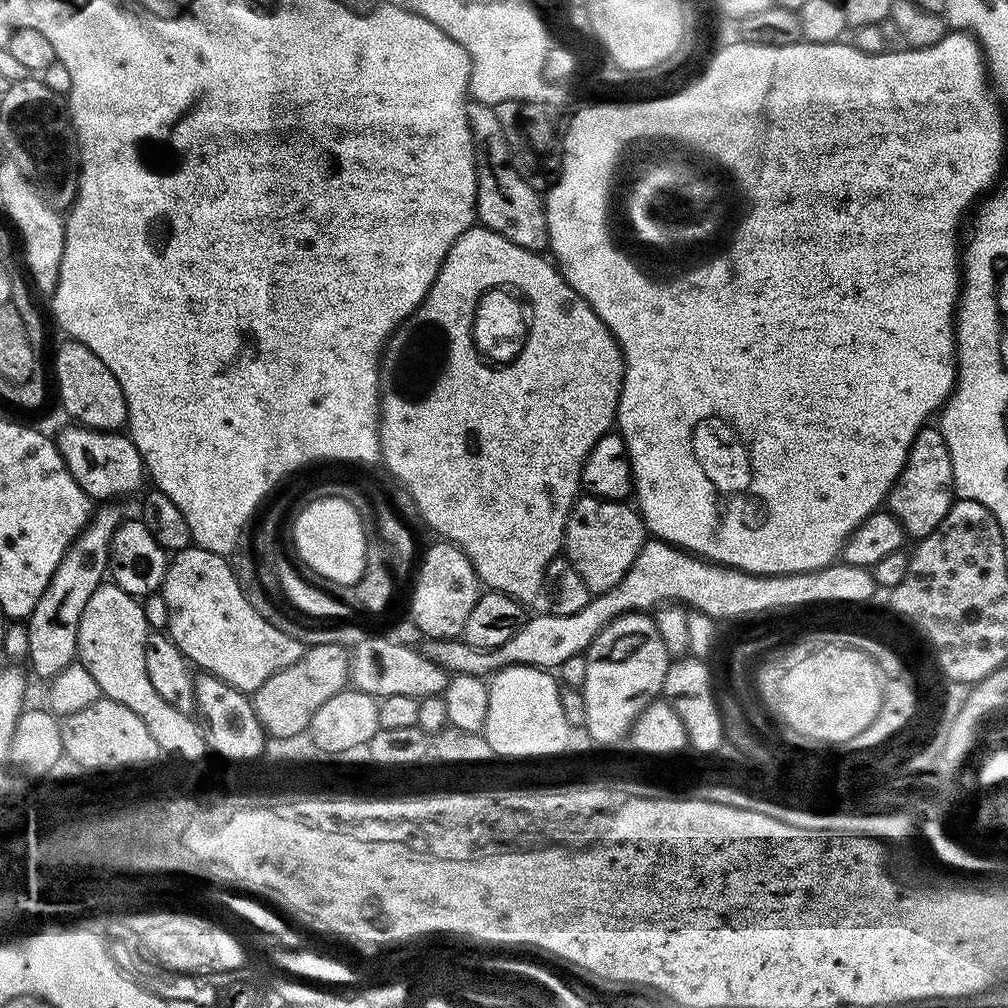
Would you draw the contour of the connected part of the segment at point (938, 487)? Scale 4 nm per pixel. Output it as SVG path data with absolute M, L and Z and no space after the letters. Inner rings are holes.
M925 426L914 438L908 451L908 461L900 476L892 483L886 501L887 511L904 527L909 537L919 538L930 534L946 518L954 499L952 463L946 446L946 438L939 427Z

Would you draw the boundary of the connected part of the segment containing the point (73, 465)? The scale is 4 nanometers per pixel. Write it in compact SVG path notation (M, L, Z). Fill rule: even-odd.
M83 426L68 427L72 428L62 429L54 443L74 482L82 486L87 496L96 502L112 502L120 498L116 496L128 496L131 492L141 491L140 483L146 480L144 460L138 454L131 436L119 431L98 432Z

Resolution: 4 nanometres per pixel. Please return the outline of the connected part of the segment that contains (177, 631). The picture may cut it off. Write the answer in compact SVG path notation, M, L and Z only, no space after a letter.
M189 546L175 553L169 559L159 593L168 611L167 635L171 636L189 665L196 667L197 664L197 669L201 673L216 676L240 692L245 694L256 692L258 686L266 682L266 678L278 674L278 670L302 658L305 645L290 638L290 634L278 630L278 626L270 626L270 622L266 622L266 618L262 618L262 614L258 614L258 610L254 610L250 602L246 602L246 594L238 586L238 578L234 578L231 563L210 550Z

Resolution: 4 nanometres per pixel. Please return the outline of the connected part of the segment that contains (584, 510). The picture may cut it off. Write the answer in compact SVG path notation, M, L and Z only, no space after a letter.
M587 494L581 495L572 505L564 528L562 552L572 563L572 568L582 574L582 582L586 582L589 593L599 594L616 588L644 545L643 519L635 507L628 506L618 500L603 500Z

